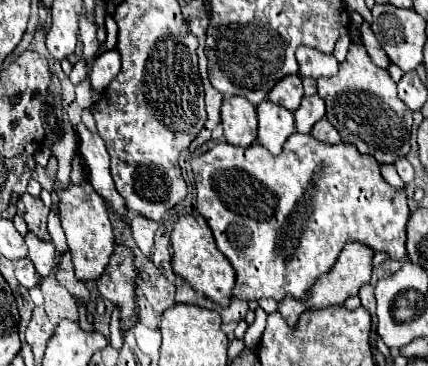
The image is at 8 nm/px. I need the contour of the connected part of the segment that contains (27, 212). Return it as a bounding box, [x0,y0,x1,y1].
[17,192,51,242]

